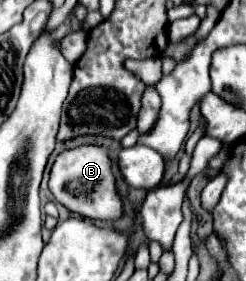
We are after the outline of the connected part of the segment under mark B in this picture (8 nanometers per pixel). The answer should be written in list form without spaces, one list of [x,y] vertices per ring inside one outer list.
[[[78,145],[74,149],[62,151],[52,165],[48,187],[58,203],[86,219],[116,221],[124,215],[124,203],[112,173],[112,159],[108,149],[102,145]]]

